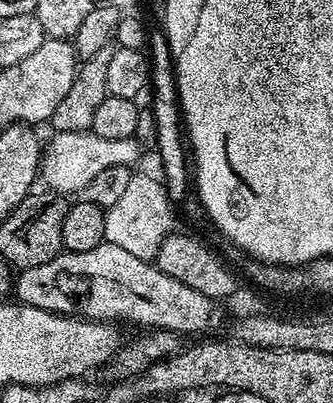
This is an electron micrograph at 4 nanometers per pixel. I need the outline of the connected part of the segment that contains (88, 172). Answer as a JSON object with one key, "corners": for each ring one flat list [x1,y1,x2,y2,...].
{"corners":[[91,130,87,132,57,132,44,145,41,156,39,176,50,191,59,192,64,196,71,192,84,191,87,183,91,182,102,170,108,167,127,165,134,167,139,158,141,146,134,137,127,139,105,139,95,135]]}

